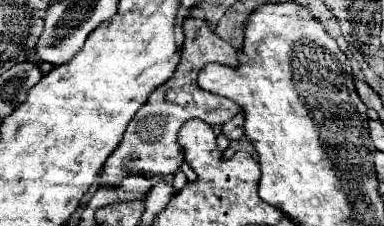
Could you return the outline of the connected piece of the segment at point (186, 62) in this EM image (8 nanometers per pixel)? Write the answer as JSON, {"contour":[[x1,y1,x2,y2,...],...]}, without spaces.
{"contour":[[187,18,183,30,185,30,185,44,181,50,181,62,173,78,163,86,159,86,159,90,155,88,149,96,149,102,135,114,135,118,127,126,121,144,105,162,105,168,99,176,99,180,103,182,101,186,113,186,131,174,175,174,183,164,183,150,177,142,177,132,187,120,199,118,203,122,209,122,209,126,215,126,229,122,235,114,241,112,239,104,231,102,229,98,205,92,197,84,199,70,209,62,235,68,239,64,237,50,229,42,221,40,215,32,211,32,207,22,203,20]]}

